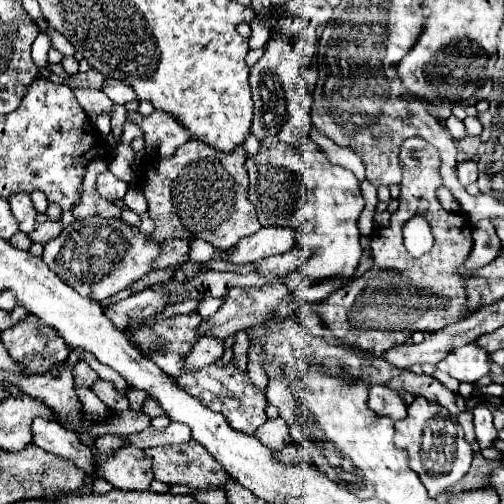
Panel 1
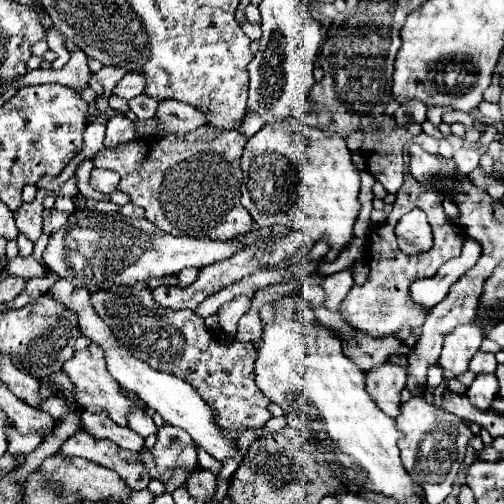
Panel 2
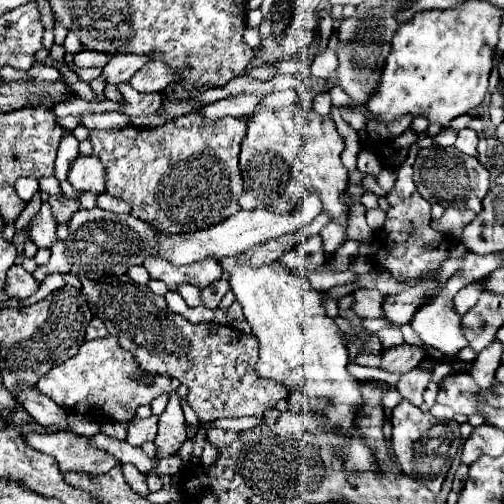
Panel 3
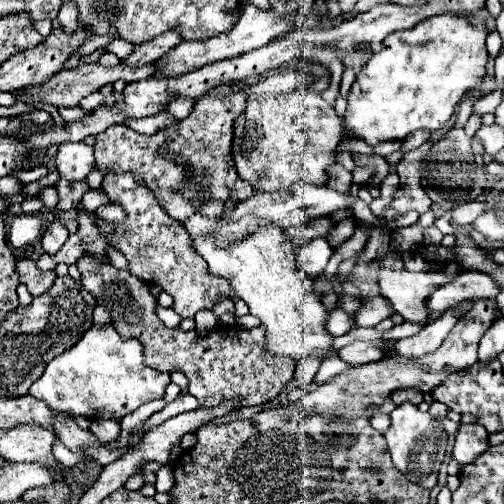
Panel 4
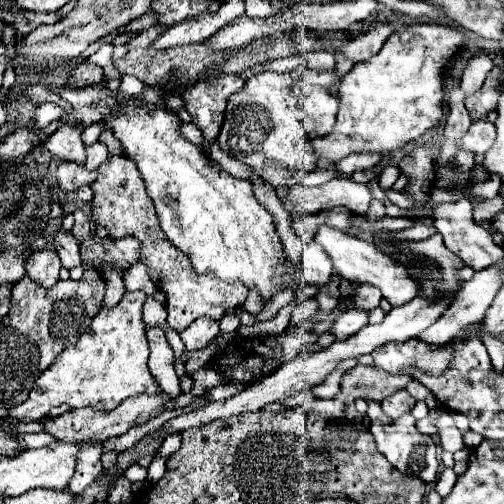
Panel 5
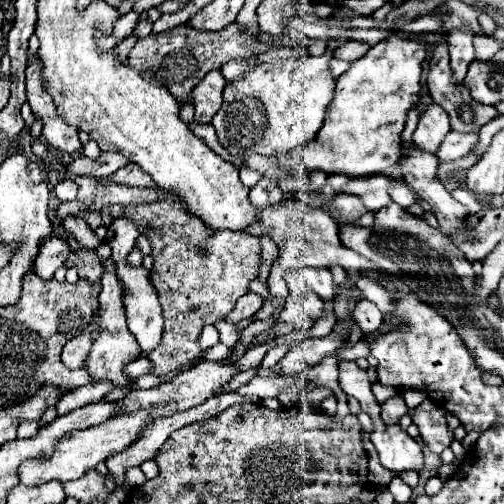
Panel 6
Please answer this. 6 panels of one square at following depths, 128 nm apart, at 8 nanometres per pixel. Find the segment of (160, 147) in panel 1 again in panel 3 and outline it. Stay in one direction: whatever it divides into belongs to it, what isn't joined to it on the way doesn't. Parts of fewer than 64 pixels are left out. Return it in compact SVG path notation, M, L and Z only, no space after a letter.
M260 93L228 96L228 98L224 98L224 100L206 104L204 108L198 110L198 114L200 114L202 118L206 118L206 120L218 120L218 118L224 118L224 116L240 118L240 116L244 116L244 114L255 110L263 98L264 95Z

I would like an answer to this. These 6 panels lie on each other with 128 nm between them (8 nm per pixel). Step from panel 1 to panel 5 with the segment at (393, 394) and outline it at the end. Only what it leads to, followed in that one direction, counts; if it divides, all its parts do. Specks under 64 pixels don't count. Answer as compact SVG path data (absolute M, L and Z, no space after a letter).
M486 268L484 272L476 272L474 278L470 278L468 282L464 282L464 286L462 286L462 290L456 294L452 306L440 316L440 320L436 320L430 328L426 328L424 332L420 332L420 334L414 336L414 338L416 338L416 340L422 340L422 342L426 342L426 344L432 344L432 346L448 344L448 342L454 340L456 334L462 332L466 326L482 322L484 312L488 310L488 306L490 306L490 302L494 300L494 296L496 296L498 290L500 290L500 272L496 272L496 268Z

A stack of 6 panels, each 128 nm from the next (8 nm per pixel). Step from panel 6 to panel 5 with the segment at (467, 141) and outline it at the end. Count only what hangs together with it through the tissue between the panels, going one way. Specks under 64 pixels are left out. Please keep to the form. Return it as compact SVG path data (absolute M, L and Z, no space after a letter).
M478 120L470 126L470 130L462 138L462 148L476 152L476 154L486 154L490 146L496 140L496 128L488 120Z

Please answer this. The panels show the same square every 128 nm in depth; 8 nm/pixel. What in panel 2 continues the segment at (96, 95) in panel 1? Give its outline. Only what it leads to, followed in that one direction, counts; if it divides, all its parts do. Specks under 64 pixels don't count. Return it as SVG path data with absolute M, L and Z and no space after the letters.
M78 50L78 52L71 52L71 57L60 70L30 70L26 72L26 76L20 76L20 80L12 82L6 86L6 90L14 90L14 88L20 88L20 86L26 86L26 84L40 84L40 82L58 82L74 92L82 92L84 88L88 88L88 80L90 80L90 70L88 70L88 64L86 64L86 56Z

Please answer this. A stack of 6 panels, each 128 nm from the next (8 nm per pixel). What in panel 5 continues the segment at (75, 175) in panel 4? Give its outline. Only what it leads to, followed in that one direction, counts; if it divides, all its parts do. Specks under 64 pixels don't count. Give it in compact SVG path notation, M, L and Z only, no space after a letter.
M66 124L60 130L56 130L48 140L44 140L42 146L46 146L54 156L58 156L64 162L76 162L84 166L86 150L80 140L80 134L82 134L80 128Z

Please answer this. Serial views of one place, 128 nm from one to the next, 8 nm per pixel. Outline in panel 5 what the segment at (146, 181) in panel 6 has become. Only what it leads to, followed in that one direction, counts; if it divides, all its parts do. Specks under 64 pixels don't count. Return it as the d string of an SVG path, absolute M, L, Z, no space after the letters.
M124 156L108 158L98 168L98 178L94 180L94 184L90 188L94 190L94 200L92 200L94 222L98 226L104 226L112 240L132 236L140 242L138 260L142 264L146 264L148 276L156 284L156 288L166 292L168 324L176 332L188 328L190 322L194 322L200 316L220 320L224 316L224 308L236 308L246 300L248 290L242 284L228 284L228 282L218 280L212 274L200 276L192 268L192 262L188 260L188 256L184 256L184 252L180 252L168 240L168 236L160 228L152 198L146 192L146 184L144 184L134 160L124 158Z

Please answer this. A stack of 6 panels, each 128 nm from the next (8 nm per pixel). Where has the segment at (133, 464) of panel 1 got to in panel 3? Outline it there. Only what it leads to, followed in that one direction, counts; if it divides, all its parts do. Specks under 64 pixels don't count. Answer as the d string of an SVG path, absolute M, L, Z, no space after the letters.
M50 432L50 434L30 434L24 438L28 446L42 454L50 454L56 458L60 472L90 472L90 474L104 474L110 468L118 466L120 462L90 444L88 436L76 432Z

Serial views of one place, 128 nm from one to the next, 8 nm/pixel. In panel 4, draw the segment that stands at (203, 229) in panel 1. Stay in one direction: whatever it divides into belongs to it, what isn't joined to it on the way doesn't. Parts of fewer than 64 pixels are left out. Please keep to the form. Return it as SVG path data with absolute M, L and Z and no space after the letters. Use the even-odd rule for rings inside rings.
M242 90L224 98L204 94L202 98L198 98L194 110L184 120L180 120L176 126L162 128L156 134L138 134L124 124L114 124L112 128L96 134L96 164L102 176L132 172L148 190L154 192L156 200L176 222L184 222L190 214L196 212L210 218L222 216L222 210L226 210L226 200L244 202L254 194L252 186L238 178L232 160L232 128L234 120L244 112L244 108L246 98ZM162 144L166 144L166 150L176 156L174 160L158 152L158 146ZM174 190L182 190L184 198L176 196ZM196 196L208 202L204 202L204 206L192 206L190 200L186 200Z

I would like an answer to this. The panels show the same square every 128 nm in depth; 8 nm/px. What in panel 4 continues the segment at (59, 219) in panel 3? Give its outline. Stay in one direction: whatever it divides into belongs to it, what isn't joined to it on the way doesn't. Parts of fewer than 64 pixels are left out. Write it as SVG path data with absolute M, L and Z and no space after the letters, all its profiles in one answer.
M60 178L60 182L56 184L56 190L58 190L58 210L72 210L82 202L82 196L88 190L88 184L86 182L70 184L68 180Z

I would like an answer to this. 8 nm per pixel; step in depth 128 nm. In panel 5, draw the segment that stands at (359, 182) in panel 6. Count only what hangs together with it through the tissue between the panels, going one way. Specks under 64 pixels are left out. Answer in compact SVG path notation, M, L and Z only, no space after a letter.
M338 178L322 186L296 184L288 188L288 194L282 200L282 204L290 214L298 216L318 214L336 206L356 212L358 216L366 216L370 198L372 192L368 184L358 184L352 178Z

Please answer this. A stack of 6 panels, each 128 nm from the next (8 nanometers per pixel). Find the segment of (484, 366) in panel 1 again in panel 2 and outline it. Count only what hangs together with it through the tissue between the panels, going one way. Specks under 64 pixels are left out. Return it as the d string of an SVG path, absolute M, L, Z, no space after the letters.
M458 326L454 332L444 336L444 340L446 342L438 364L444 370L454 372L454 376L460 376L468 370L472 356L480 350L484 332L480 332L480 328L476 326Z

